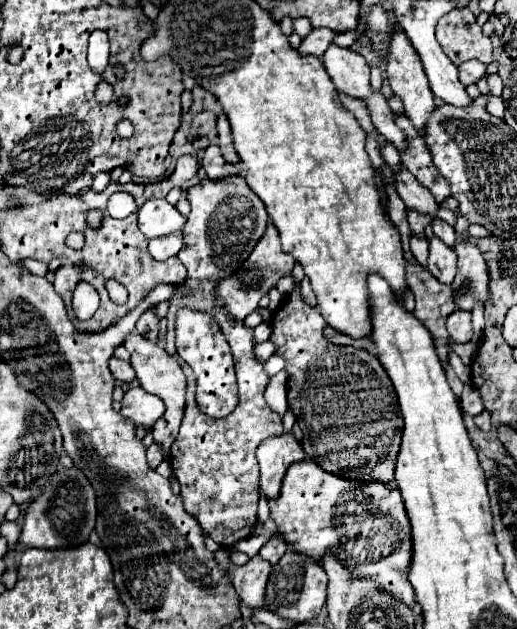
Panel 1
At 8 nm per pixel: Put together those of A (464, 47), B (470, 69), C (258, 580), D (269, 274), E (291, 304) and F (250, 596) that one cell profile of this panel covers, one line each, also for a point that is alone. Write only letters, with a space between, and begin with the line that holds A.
A
B
C F
D
E

